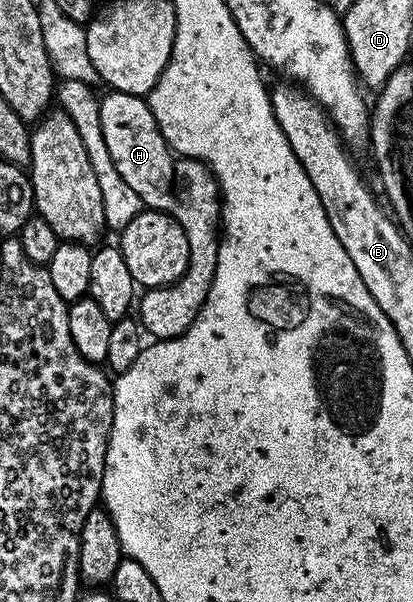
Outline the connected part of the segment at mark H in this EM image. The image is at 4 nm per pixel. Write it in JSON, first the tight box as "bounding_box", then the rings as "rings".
{"bounding_box":[99,91,221,338],"rings":[[[107,91],[107,94],[99,97],[99,110],[105,147],[109,147],[113,167],[117,167],[121,179],[125,179],[125,183],[137,191],[146,208],[168,213],[185,231],[185,239],[189,239],[189,263],[185,275],[161,289],[146,290],[137,301],[137,320],[150,336],[152,333],[152,338],[180,337],[197,319],[217,271],[221,240],[219,187],[167,187],[175,179],[179,157],[173,155],[171,146],[161,135],[150,104],[143,97]]]}

